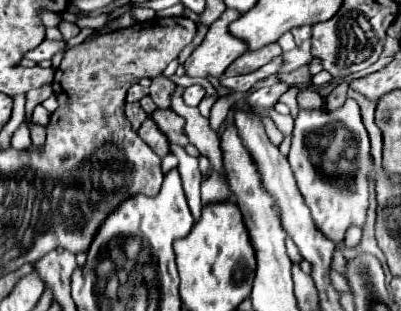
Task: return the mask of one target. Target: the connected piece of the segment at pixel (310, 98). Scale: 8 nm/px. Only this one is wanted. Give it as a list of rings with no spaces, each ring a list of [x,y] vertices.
[[[305,90],[298,93],[297,103],[300,109],[321,109],[324,99],[315,91]]]

